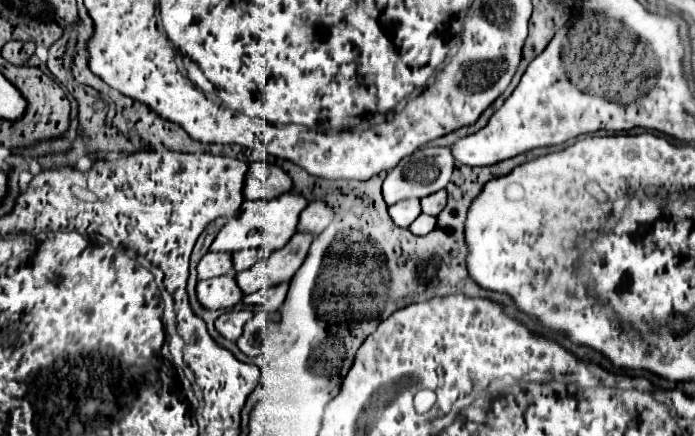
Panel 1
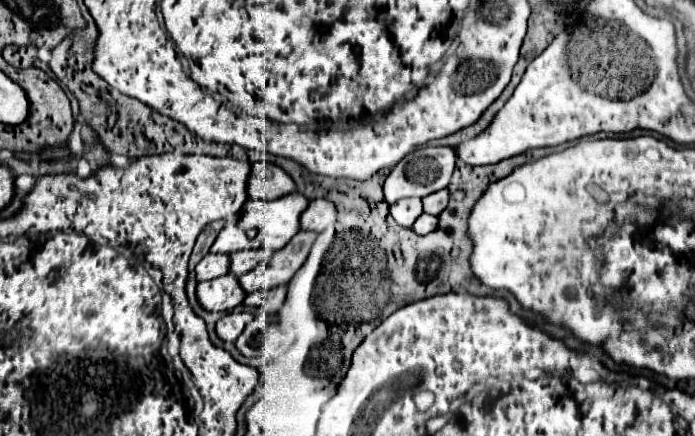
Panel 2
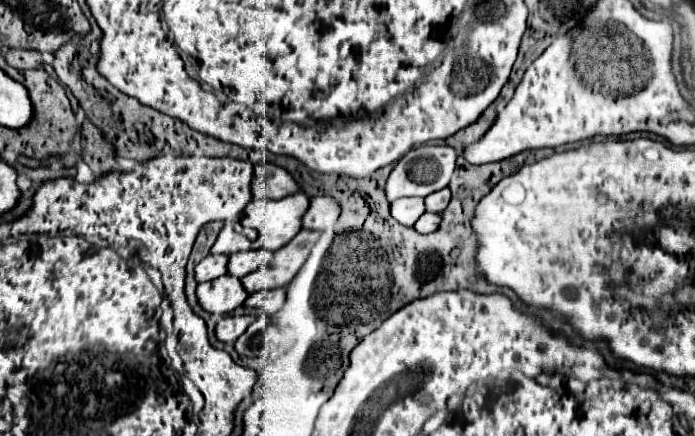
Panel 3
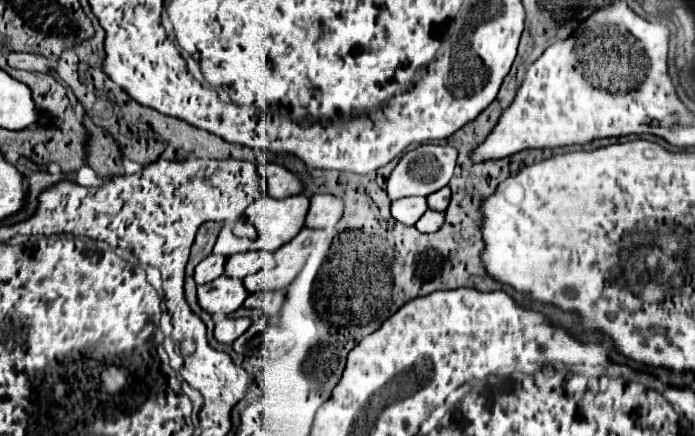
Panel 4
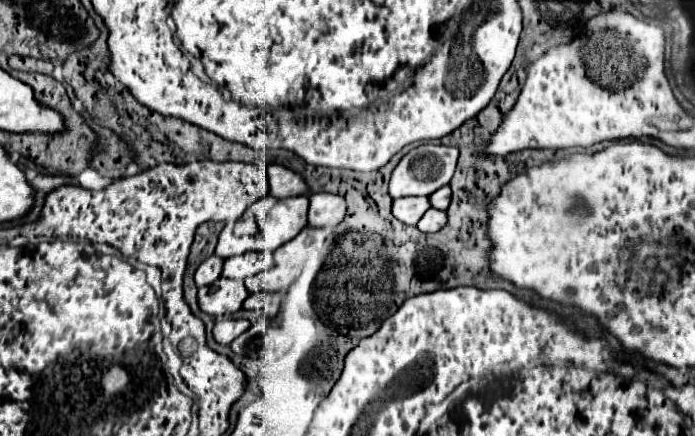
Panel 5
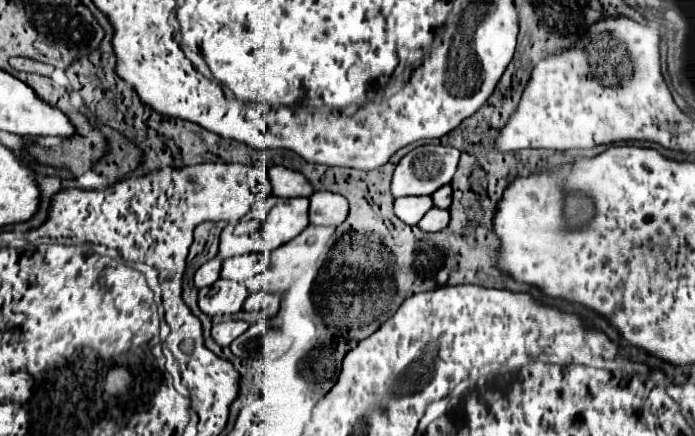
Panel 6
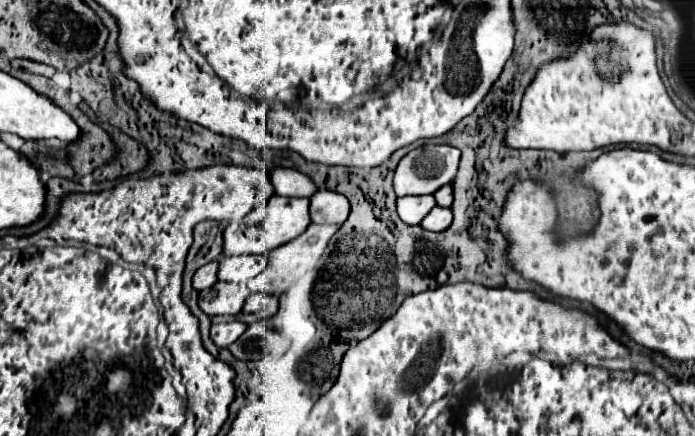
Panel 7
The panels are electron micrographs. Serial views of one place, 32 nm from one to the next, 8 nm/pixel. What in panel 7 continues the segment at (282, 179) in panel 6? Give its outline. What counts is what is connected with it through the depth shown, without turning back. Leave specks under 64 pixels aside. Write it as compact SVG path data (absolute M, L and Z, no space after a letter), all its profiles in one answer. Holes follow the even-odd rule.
M276 168L272 170L272 184L278 196L294 196L294 198L310 198L318 188L316 184L302 172L292 168Z

